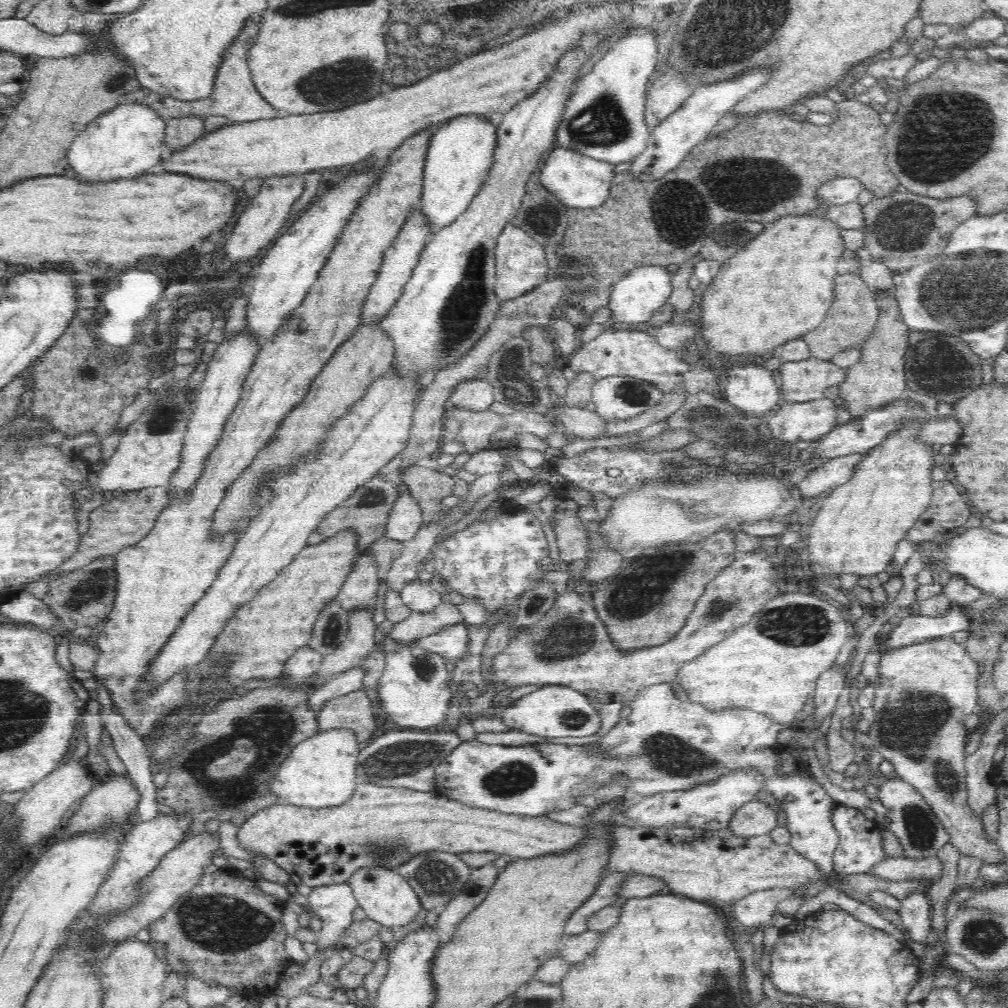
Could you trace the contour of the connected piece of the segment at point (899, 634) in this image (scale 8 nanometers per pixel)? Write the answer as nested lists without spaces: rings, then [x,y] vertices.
[[[952,606],[951,612],[944,616],[910,615],[900,621],[896,628],[884,639],[880,646],[881,653],[926,642],[934,638],[948,637],[953,632],[971,630],[972,618],[968,616],[968,610],[961,606]]]

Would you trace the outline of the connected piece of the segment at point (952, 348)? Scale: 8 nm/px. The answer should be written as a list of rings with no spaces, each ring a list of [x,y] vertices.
[[[910,330],[908,341],[905,378],[907,387],[916,394],[929,396],[937,402],[952,406],[979,388],[980,384],[983,385],[980,370],[982,360],[959,337],[935,331]]]

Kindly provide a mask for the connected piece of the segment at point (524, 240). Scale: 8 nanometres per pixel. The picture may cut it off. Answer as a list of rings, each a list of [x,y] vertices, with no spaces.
[[[508,224],[498,236],[496,244],[496,284],[494,291],[500,302],[518,298],[529,290],[535,289],[539,284],[546,281],[548,274],[548,258],[544,246],[530,237],[520,227]]]

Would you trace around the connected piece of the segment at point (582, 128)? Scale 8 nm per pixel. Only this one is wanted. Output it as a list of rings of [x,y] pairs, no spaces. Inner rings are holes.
[[[630,29],[600,58],[590,73],[579,78],[557,129],[555,146],[613,165],[629,162],[644,152],[652,132],[645,122],[646,94],[656,76],[654,68],[658,62],[654,34],[646,29]]]

